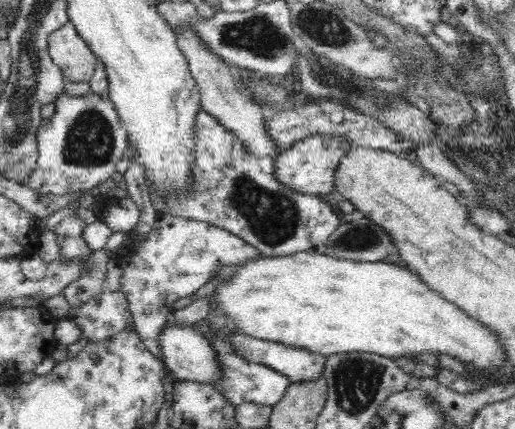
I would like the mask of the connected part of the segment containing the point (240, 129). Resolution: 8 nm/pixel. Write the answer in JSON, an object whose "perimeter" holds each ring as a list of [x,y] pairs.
{"perimeter":[[[183,24],[176,29],[178,46],[188,61],[188,66],[193,78],[197,82],[197,89],[201,94],[201,109],[207,111],[213,117],[216,117],[225,127],[233,131],[240,140],[243,140],[244,147],[255,156],[277,158],[277,155],[283,151],[276,145],[274,139],[269,137],[265,129],[264,108],[252,100],[247,95],[241,95],[237,91],[237,85],[233,81],[233,75],[227,63],[216,56],[215,52],[207,49],[203,44],[201,36],[197,30],[189,24]]]}

